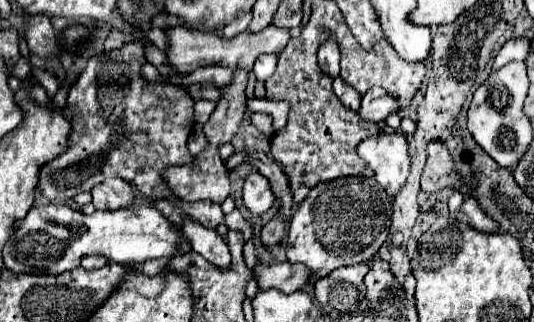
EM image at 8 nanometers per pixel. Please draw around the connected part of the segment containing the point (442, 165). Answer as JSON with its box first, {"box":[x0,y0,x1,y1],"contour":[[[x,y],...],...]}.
{"box":[420,142,462,192],"contour":[[[442,142],[428,144],[428,160],[422,172],[420,186],[424,192],[438,192],[446,186],[462,186],[460,176],[454,172],[452,156]]]}

